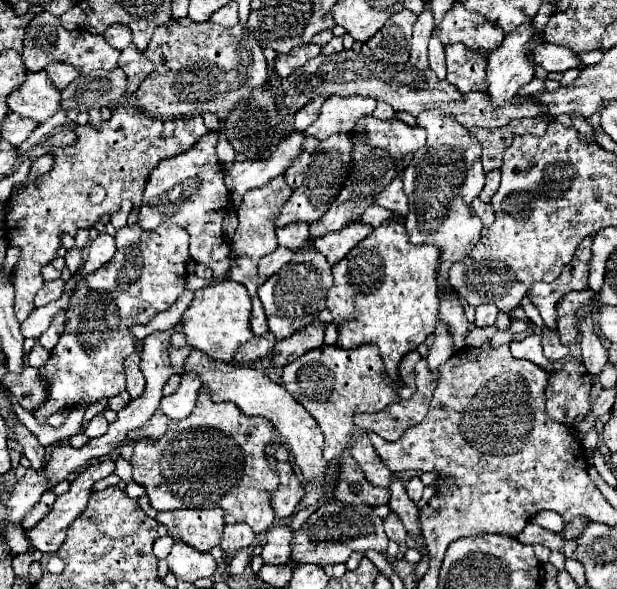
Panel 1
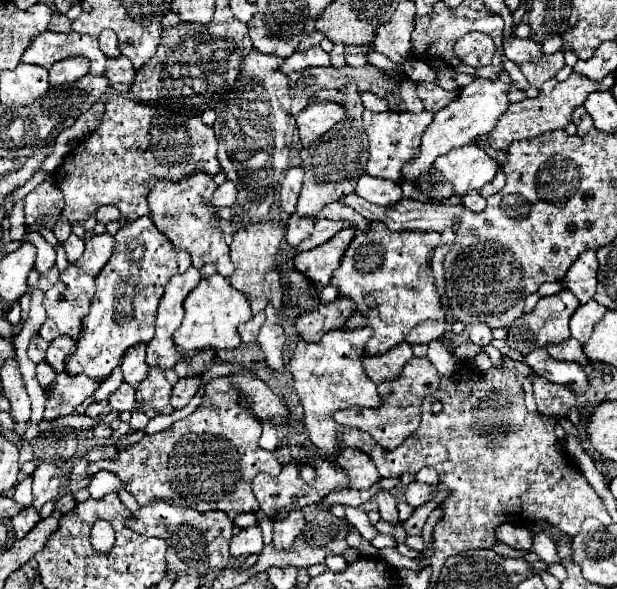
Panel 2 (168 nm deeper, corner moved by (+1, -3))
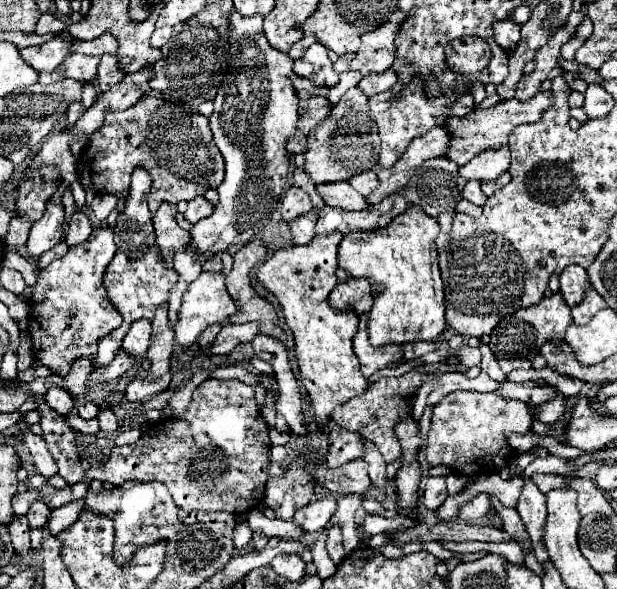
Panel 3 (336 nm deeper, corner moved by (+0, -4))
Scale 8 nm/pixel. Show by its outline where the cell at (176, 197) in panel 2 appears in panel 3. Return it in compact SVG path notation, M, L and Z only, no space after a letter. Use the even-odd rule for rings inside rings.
M164 202L160 204L158 212L154 214L154 228L156 228L156 244L162 252L162 258L166 262L166 266L172 266L174 262L174 254L180 250L188 250L192 236L190 232L182 230L176 224L176 206Z

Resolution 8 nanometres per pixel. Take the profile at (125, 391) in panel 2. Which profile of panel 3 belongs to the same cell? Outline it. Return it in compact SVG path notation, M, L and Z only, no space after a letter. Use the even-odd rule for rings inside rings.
M167 372L162 375L160 380L146 380L146 378L134 378L132 384L128 384L126 392L122 394L120 402L126 404L126 402L140 402L140 400L146 400L158 392L164 392L168 390L172 379L172 372Z

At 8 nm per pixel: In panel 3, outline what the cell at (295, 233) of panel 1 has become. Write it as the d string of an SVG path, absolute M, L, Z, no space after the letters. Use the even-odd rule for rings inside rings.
M310 210L308 214L302 214L300 218L294 218L290 222L294 244L308 244L316 236L316 230L314 230L316 220L318 220L318 214L314 210Z

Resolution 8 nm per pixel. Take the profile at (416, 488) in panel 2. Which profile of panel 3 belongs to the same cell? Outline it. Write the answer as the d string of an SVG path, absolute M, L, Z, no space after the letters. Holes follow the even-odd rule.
M428 478L426 488L424 488L424 496L422 496L424 508L436 510L446 498L448 498L448 492L446 492L444 478Z

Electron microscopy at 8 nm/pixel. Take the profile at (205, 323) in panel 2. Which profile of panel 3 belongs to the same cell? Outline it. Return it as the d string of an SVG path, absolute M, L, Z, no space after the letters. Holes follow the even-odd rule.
M202 272L196 282L192 282L182 296L182 306L178 310L180 322L174 326L176 342L184 348L190 350L190 346L196 342L196 338L212 324L226 324L228 318L238 310L238 304L230 298L226 286L224 286L224 274L206 274Z

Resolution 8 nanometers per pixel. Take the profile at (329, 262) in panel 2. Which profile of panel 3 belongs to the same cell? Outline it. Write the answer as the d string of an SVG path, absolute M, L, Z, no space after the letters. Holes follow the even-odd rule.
M340 232L330 236L316 236L310 244L290 246L278 250L260 268L256 278L280 300L286 324L294 334L296 360L300 380L310 394L316 426L324 432L330 414L354 396L368 390L368 380L360 374L356 354L352 352L352 338L358 330L358 316L352 310L334 310L328 306L328 294L336 286L336 250L342 240Z

